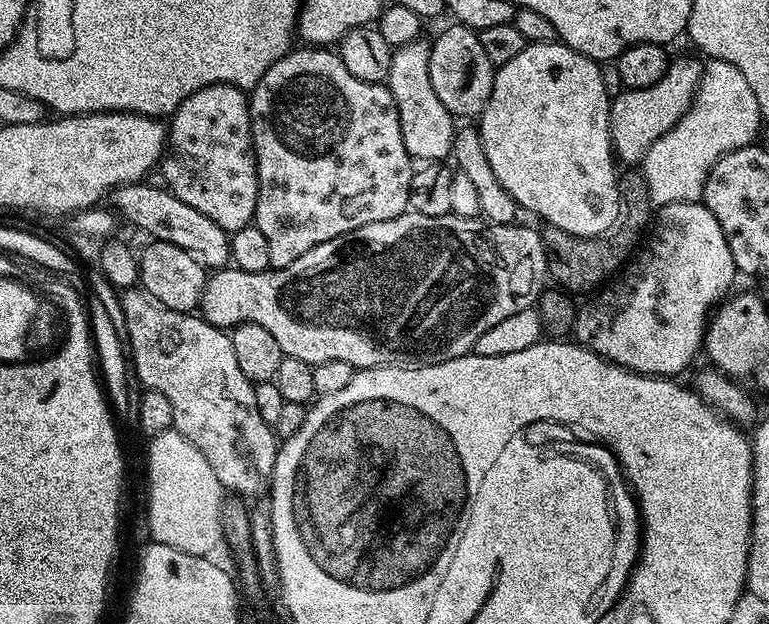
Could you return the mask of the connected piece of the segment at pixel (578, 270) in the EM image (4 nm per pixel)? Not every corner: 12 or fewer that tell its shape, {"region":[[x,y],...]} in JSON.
{"region":[[621,173],[622,213],[602,237],[543,229],[549,275],[593,291],[633,255],[654,205],[644,175]]}

